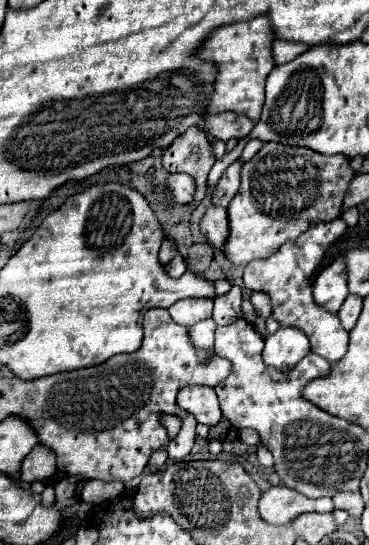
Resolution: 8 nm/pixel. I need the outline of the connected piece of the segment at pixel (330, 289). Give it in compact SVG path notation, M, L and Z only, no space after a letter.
M339 256L323 272L319 272L313 284L315 302L329 312L337 312L347 298L347 280L345 280L345 256Z

